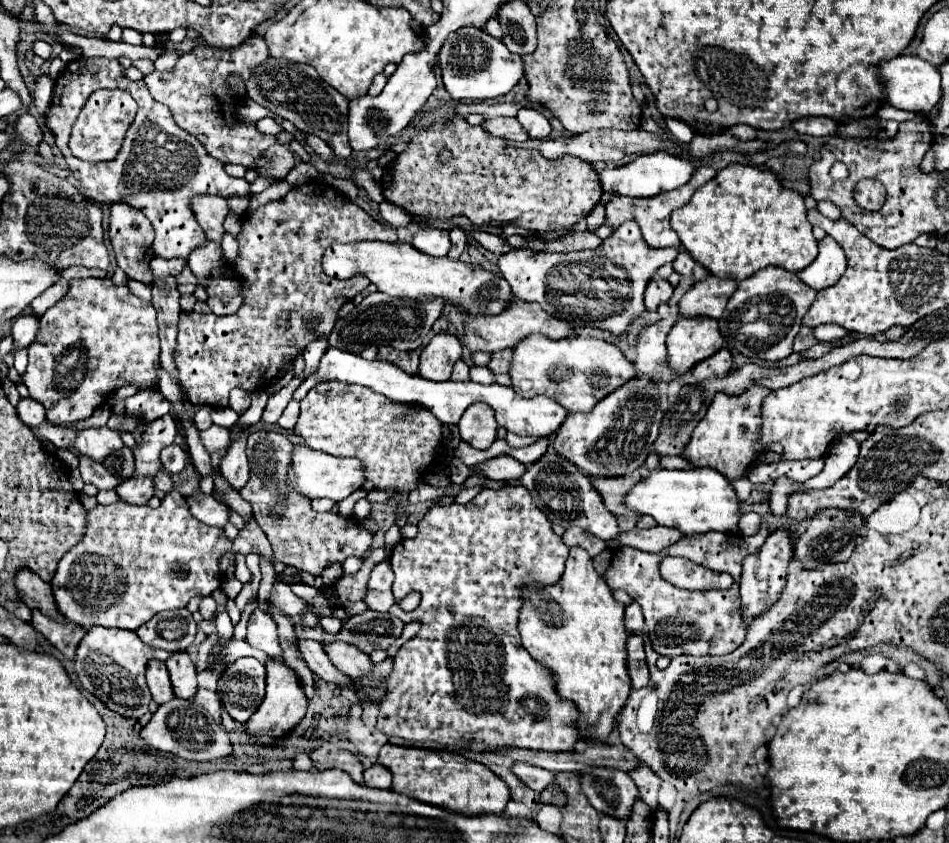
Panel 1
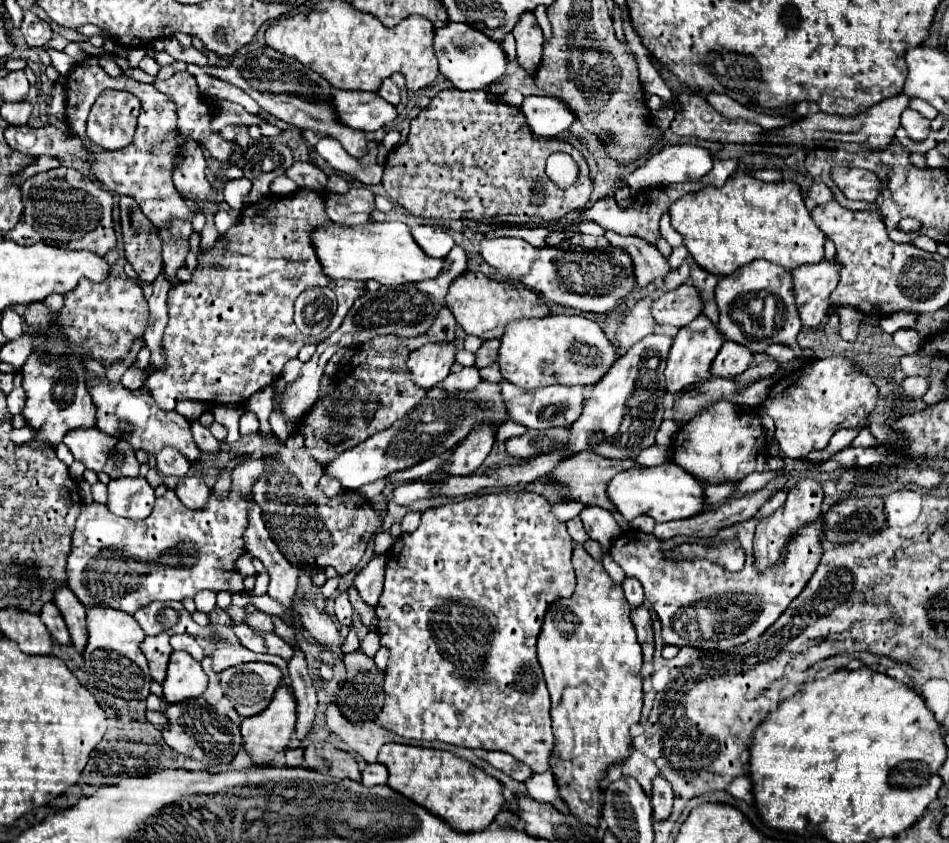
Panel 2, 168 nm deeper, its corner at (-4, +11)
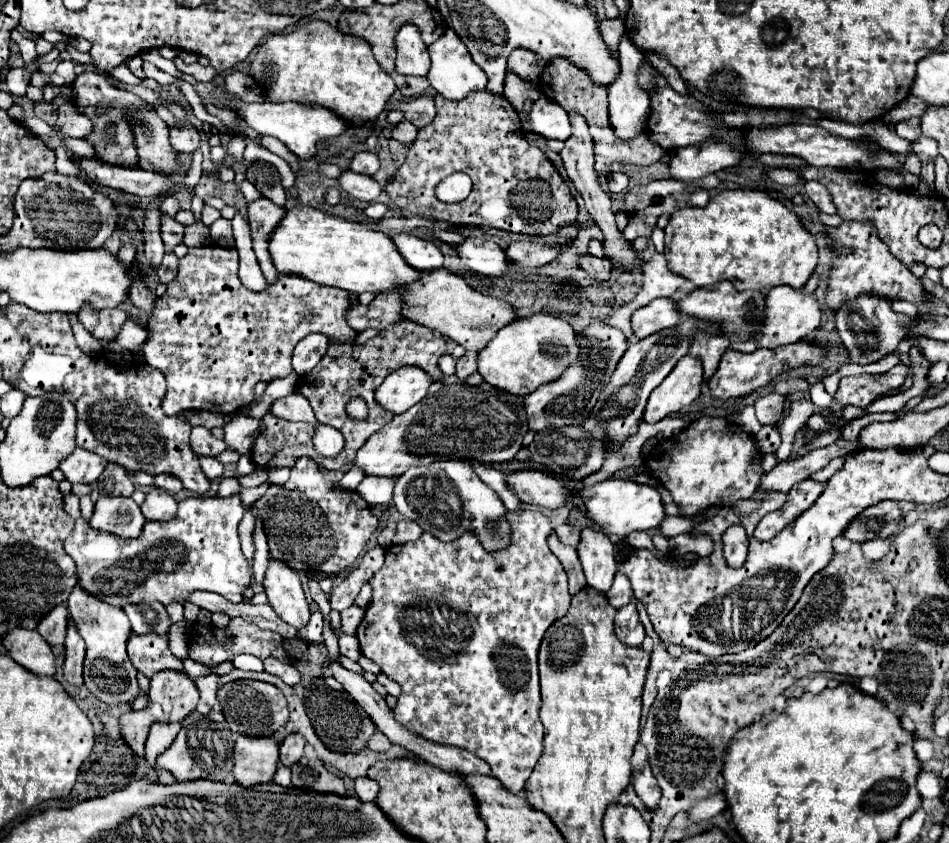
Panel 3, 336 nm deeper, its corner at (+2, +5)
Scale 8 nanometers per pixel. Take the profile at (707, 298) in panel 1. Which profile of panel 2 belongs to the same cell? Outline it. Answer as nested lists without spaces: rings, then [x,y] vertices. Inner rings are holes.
[[[682,284],[678,290],[666,292],[652,304],[652,314],[658,324],[672,324],[682,328],[702,314],[702,298],[692,284]]]

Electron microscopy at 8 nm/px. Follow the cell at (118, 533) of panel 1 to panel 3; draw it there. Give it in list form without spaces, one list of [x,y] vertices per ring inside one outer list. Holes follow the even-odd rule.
[[[234,494],[230,498],[220,496],[200,496],[200,498],[186,498],[178,504],[178,514],[172,520],[166,522],[146,522],[144,530],[134,540],[122,540],[118,536],[112,536],[108,532],[98,532],[90,528],[90,524],[84,518],[76,520],[74,532],[64,542],[68,556],[74,558],[74,562],[80,562],[84,570],[80,572],[82,580],[80,584],[100,600],[114,604],[114,606],[126,606],[126,604],[138,604],[138,602],[180,602],[194,590],[208,590],[224,596],[232,602],[244,600],[244,590],[252,584],[252,572],[250,566],[240,550],[240,538],[238,538],[238,522],[244,516],[244,506],[240,502],[240,494]]]

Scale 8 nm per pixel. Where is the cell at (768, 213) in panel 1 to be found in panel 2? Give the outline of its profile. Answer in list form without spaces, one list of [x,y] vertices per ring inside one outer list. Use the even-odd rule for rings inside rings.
[[[752,168],[736,170],[722,188],[706,186],[698,192],[682,196],[670,206],[670,216],[672,228],[682,234],[684,246],[694,262],[716,276],[728,276],[758,258],[774,262],[786,270],[794,270],[802,264],[814,264],[824,258],[826,236],[818,230],[810,212],[806,210],[800,186],[796,182],[762,182],[754,176]]]

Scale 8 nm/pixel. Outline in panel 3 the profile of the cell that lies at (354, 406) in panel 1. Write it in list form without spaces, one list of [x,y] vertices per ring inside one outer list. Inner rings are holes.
[[[286,467],[276,468],[274,471],[269,471],[268,481],[270,484],[283,485],[290,476],[290,469]]]

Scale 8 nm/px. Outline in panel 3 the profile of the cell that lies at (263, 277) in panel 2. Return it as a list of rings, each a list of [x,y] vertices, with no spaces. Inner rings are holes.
[[[220,246],[190,248],[184,258],[178,260],[178,274],[166,284],[166,292],[156,300],[154,314],[148,322],[148,342],[144,342],[144,358],[150,366],[158,368],[168,382],[168,392],[162,402],[166,414],[180,410],[208,410],[220,412],[228,404],[228,414],[234,414],[242,406],[254,400],[254,386],[264,380],[286,378],[292,372],[292,350],[310,332],[322,332],[330,340],[348,342],[356,338],[356,332],[346,324],[348,292],[328,288],[304,280],[300,276],[282,276],[276,284],[264,292],[252,292],[242,286],[238,278],[238,252]]]

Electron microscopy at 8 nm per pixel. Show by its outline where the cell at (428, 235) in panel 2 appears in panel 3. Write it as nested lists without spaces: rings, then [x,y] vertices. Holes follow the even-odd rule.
[[[394,234],[392,242],[402,258],[408,260],[408,264],[416,270],[434,270],[444,262],[444,256],[434,242],[426,242],[410,234]]]

